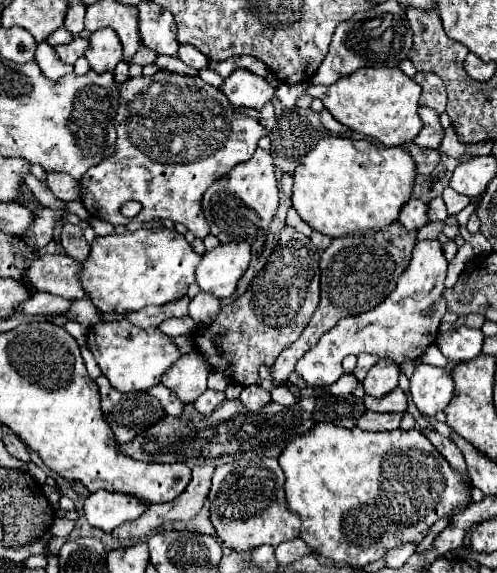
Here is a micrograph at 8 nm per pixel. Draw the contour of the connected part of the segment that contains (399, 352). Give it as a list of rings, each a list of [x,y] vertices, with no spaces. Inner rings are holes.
[[[432,239],[432,241],[418,241],[414,251],[412,251],[412,261],[410,265],[406,267],[406,271],[402,273],[402,277],[398,279],[398,287],[386,297],[384,303],[380,303],[378,307],[374,307],[372,311],[366,311],[366,313],[360,313],[360,315],[354,315],[354,317],[346,317],[342,319],[336,327],[332,327],[328,333],[324,333],[320,337],[320,341],[310,349],[306,351],[306,355],[302,355],[302,359],[296,363],[296,375],[306,383],[306,387],[316,387],[316,385],[332,385],[340,379],[342,375],[342,359],[346,355],[360,355],[360,353],[369,353],[372,355],[378,355],[382,359],[390,359],[394,363],[404,363],[408,359],[412,361],[418,361],[426,347],[432,345],[436,341],[436,335],[438,335],[438,325],[444,317],[444,313],[448,311],[446,307],[446,299],[442,297],[444,293],[444,279],[446,279],[446,271],[448,271],[448,261],[444,257],[444,251],[442,251],[442,243],[438,239]],[[434,307],[436,311],[426,317],[422,315],[424,309],[430,309]]]

